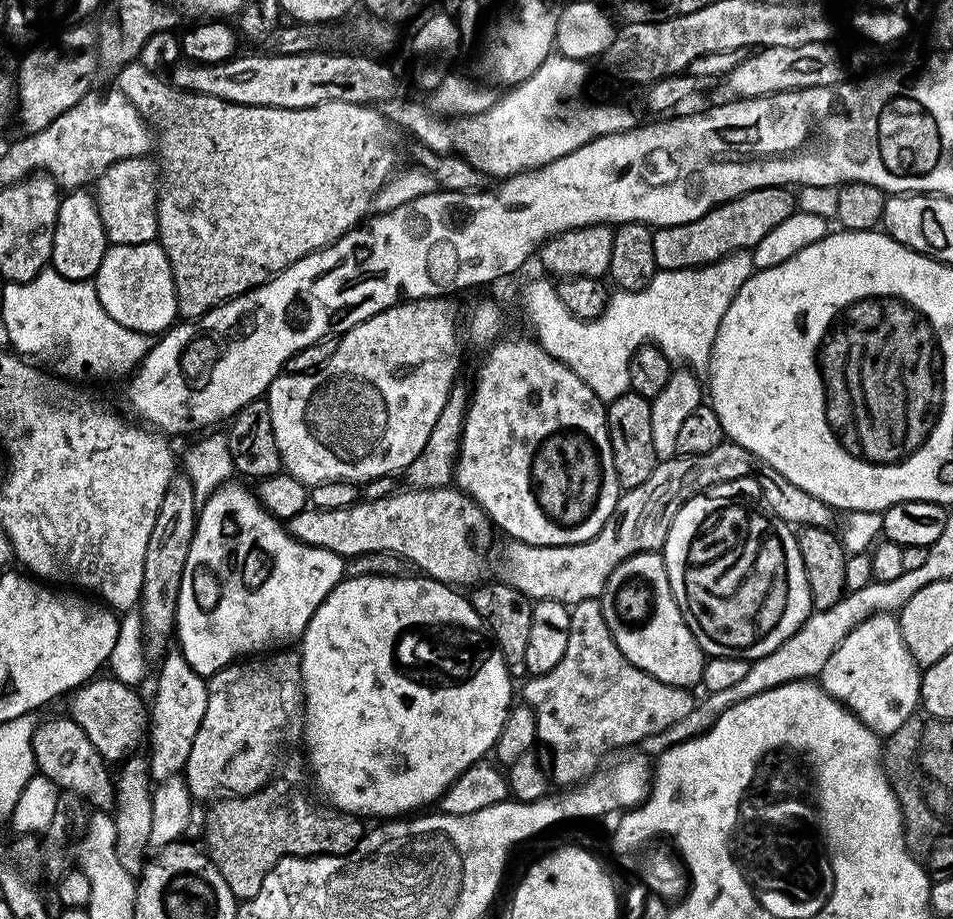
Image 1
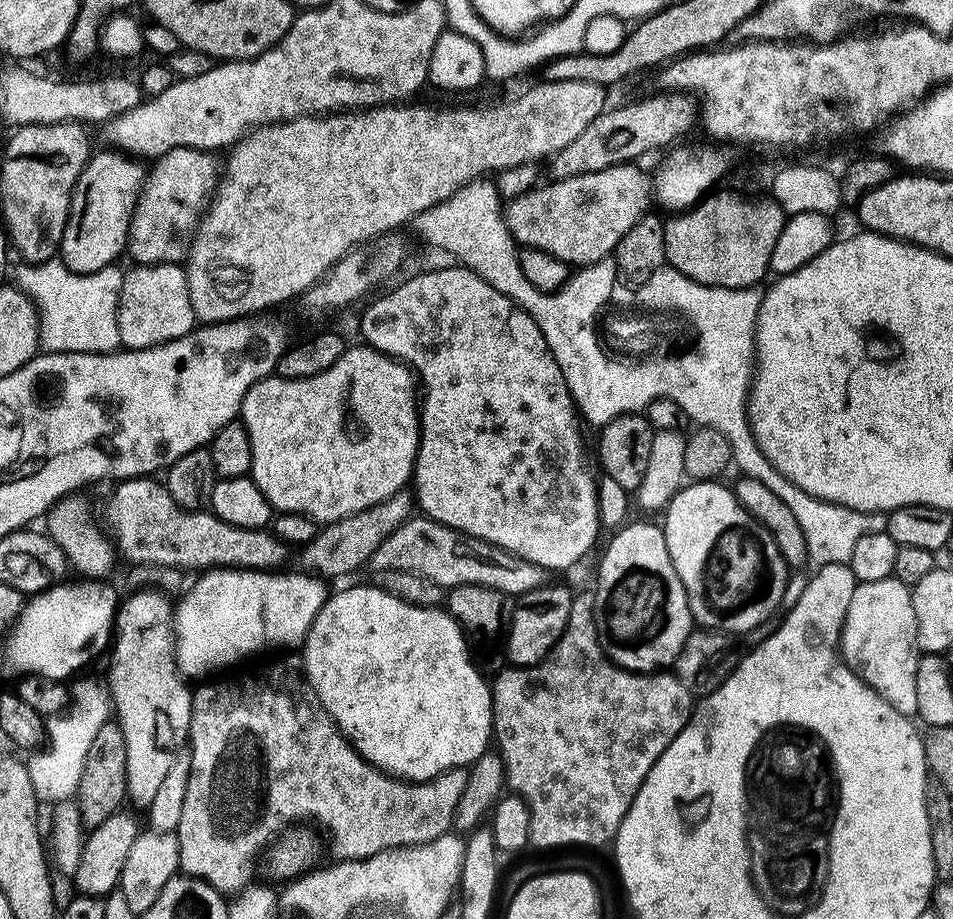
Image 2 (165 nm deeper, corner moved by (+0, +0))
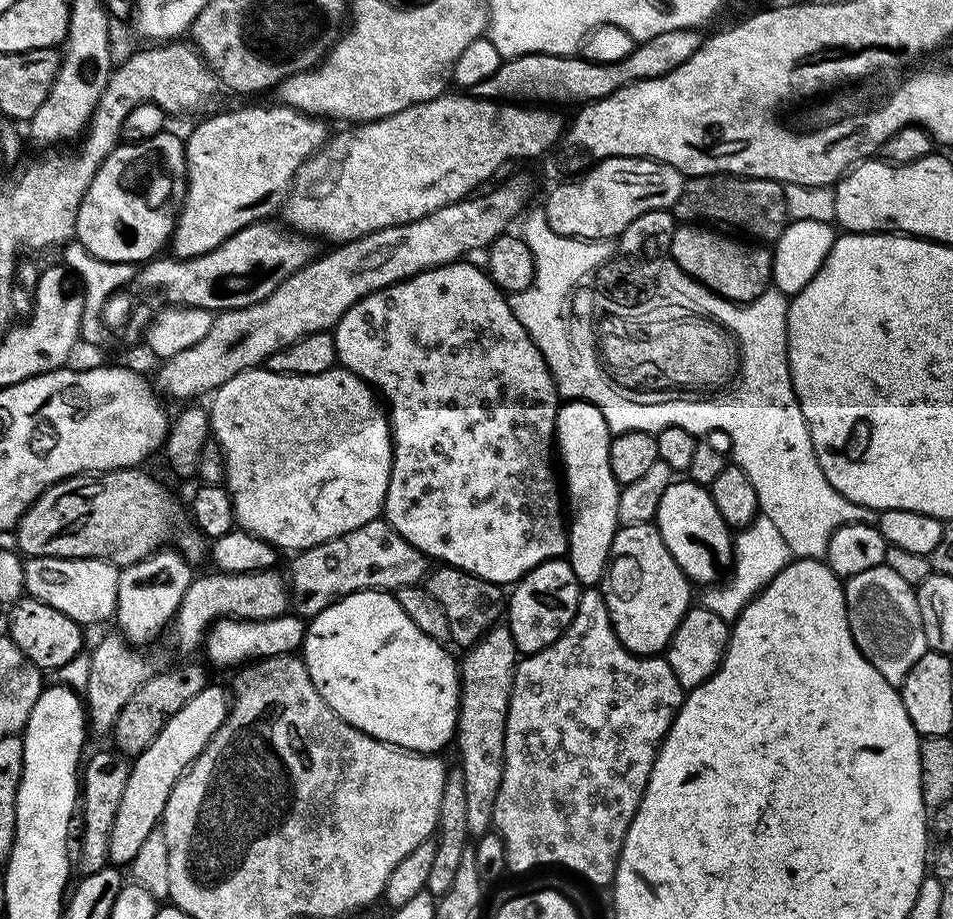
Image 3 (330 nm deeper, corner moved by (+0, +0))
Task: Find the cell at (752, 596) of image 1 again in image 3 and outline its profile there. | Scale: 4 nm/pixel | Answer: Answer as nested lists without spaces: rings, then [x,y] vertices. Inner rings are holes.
[[[687,478],[677,479],[668,487],[666,494],[662,494],[654,523],[662,534],[662,542],[666,542],[670,554],[674,554],[674,562],[678,562],[693,585],[711,585],[717,579],[716,568],[724,563],[725,567],[733,559],[733,533],[722,514],[718,514],[711,491],[703,484],[693,484]]]

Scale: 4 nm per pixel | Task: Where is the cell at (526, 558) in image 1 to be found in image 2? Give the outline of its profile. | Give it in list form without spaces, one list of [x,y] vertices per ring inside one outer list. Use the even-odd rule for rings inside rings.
[[[423,514],[413,515],[402,522],[402,526],[395,528],[374,550],[370,564],[376,572],[410,570],[414,574],[422,574],[446,590],[463,584],[477,584],[505,592],[509,598],[519,598],[525,592],[542,587],[546,582],[546,570],[542,566],[526,562],[490,542],[429,520]]]

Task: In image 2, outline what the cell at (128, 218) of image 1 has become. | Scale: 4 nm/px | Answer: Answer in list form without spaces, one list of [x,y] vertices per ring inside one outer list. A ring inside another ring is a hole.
[[[175,148],[166,154],[155,157],[153,168],[147,169],[144,188],[136,203],[136,209],[128,231],[127,255],[133,256],[136,264],[180,264],[188,255],[192,237],[200,226],[200,217],[204,215],[217,187],[216,160],[211,151],[202,148]]]

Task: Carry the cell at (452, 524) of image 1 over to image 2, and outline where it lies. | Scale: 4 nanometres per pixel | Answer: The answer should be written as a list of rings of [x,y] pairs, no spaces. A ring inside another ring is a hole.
[[[156,478],[121,480],[104,504],[114,547],[136,566],[157,568],[255,568],[276,570],[281,567],[289,545],[264,528],[243,528],[223,521],[211,510],[193,510],[178,506],[167,487]]]

